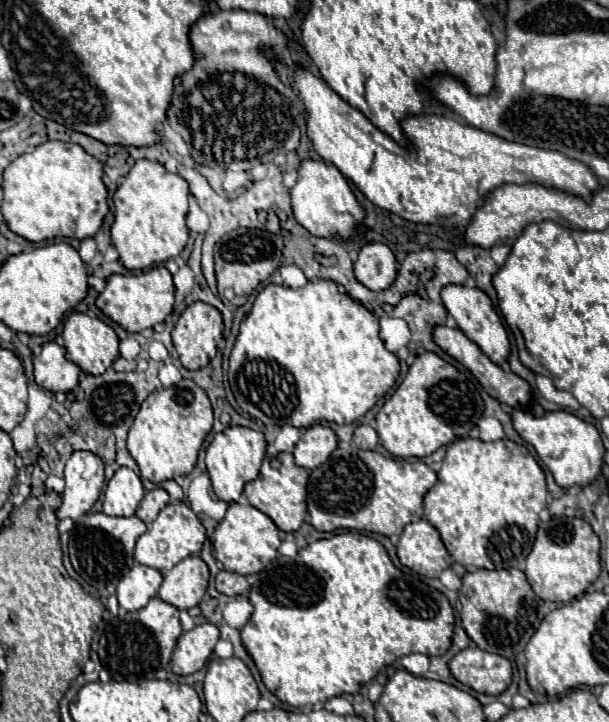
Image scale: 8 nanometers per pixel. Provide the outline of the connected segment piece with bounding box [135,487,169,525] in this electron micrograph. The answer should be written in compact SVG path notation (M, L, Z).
M157 487L157 489L145 493L145 497L141 499L141 503L139 503L135 515L137 515L145 525L149 525L149 523L153 523L153 519L159 515L161 507L165 507L165 503L169 503L169 495L167 495L165 489Z

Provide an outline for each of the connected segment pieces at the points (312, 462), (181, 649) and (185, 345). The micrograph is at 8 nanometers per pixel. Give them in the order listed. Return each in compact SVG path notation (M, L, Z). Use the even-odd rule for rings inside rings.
M319 423L303 431L299 443L295 445L293 457L299 467L313 469L325 463L325 459L329 459L335 447L337 447L337 435L333 433L333 429Z
M213 623L197 625L177 639L171 655L171 669L175 675L191 675L207 665L213 647L219 641L219 629Z
M203 301L191 303L179 315L171 339L185 369L205 367L215 357L217 343L223 339L221 313Z

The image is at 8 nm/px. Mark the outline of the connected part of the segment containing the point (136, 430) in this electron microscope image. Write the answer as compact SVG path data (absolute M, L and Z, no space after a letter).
M191 379L163 391L153 391L141 403L141 409L129 429L127 449L139 465L141 477L159 485L177 475L189 475L197 463L197 451L213 427L213 409L207 393Z

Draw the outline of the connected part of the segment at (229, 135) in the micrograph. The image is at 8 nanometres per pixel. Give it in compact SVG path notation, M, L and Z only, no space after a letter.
M215 9L213 13L201 15L201 17L191 25L191 29L189 29L189 43L191 43L191 49L193 49L193 53L195 53L195 65L193 65L193 69L185 71L183 75L175 77L175 81L173 81L173 97L171 97L171 103L169 103L169 109L167 109L167 123L169 123L171 129L177 131L177 133L183 137L183 141L189 145L191 157L193 157L195 163L199 163L199 165L209 165L209 167L231 169L231 171L247 171L247 163L251 165L251 161L253 161L253 163L269 163L269 161L273 161L275 155L295 151L295 149L299 147L299 135L301 135L301 131L299 131L295 119L297 119L297 113L303 109L303 107L301 107L301 101L297 99L297 93L295 93L291 87L283 85L283 83L277 79L275 69L273 69L273 61L271 61L265 53L259 51L259 47L271 47L271 49L275 49L277 55L281 57L281 55L283 55L283 47L285 47L285 43L287 43L285 35L283 35L279 29L273 27L273 23L271 23L269 17L263 17L263 15L259 15L259 13L249 13L249 11L217 11L217 9Z

